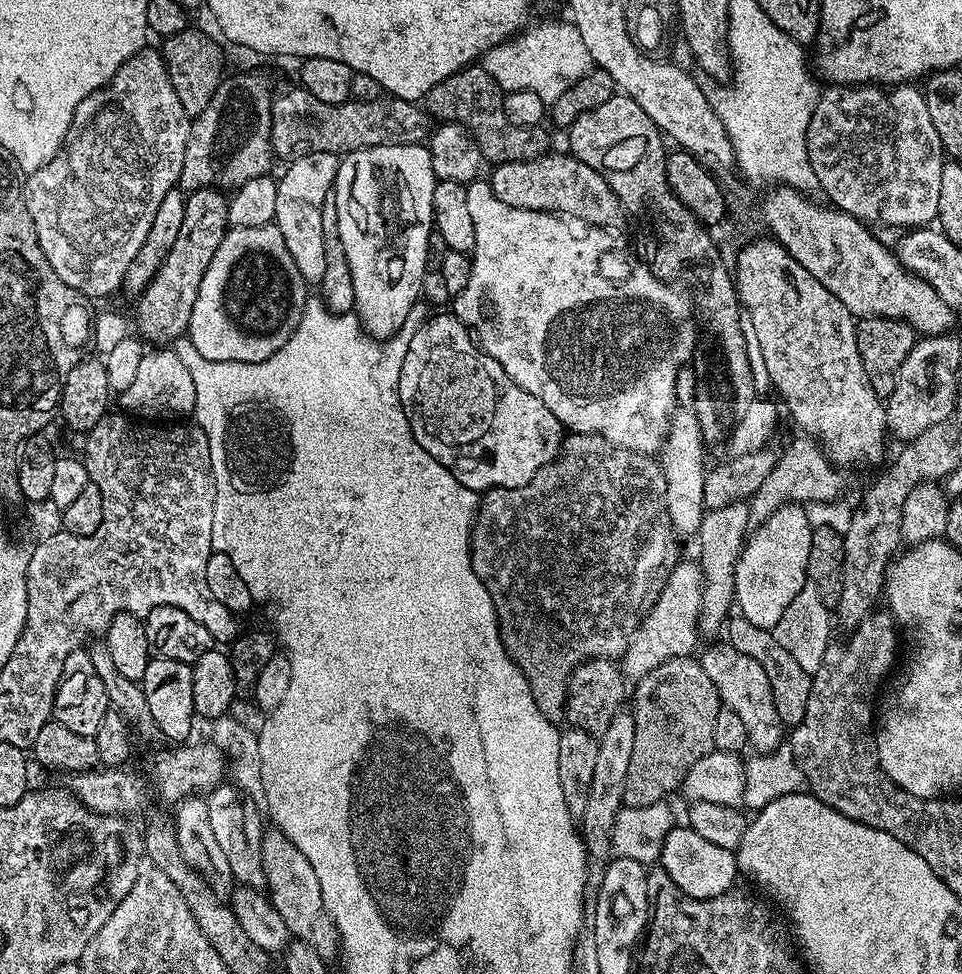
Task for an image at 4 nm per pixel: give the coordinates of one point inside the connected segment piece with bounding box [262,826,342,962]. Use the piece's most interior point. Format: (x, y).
(289, 881)

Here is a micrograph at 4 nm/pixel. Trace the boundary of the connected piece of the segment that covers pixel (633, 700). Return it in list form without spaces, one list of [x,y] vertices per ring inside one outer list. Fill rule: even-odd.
[[[692,656],[662,662],[662,666],[635,681],[634,688],[636,693],[630,696],[634,751],[626,774],[623,802],[626,808],[642,809],[661,803],[675,788],[677,791],[694,762],[714,751],[714,722],[722,705],[714,682],[702,670],[699,659]]]

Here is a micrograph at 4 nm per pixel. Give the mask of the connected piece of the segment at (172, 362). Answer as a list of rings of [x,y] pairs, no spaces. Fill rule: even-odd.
[[[175,350],[145,351],[142,363],[138,366],[138,374],[134,383],[126,386],[126,390],[119,393],[118,400],[125,413],[139,418],[144,422],[172,422],[177,418],[184,418],[187,414],[195,413],[196,391],[194,378],[190,378],[190,370],[178,358]]]

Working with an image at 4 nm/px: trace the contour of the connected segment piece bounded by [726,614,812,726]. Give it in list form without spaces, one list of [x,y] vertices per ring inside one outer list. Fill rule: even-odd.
[[[736,614],[726,625],[726,643],[742,654],[750,654],[754,662],[762,665],[766,670],[766,679],[770,681],[770,694],[774,694],[774,706],[778,709],[778,718],[785,726],[795,726],[802,722],[806,714],[806,702],[810,702],[810,686],[812,678],[809,672],[802,670],[798,662],[772,636],[769,629],[754,626],[754,622],[746,622],[746,618]]]

